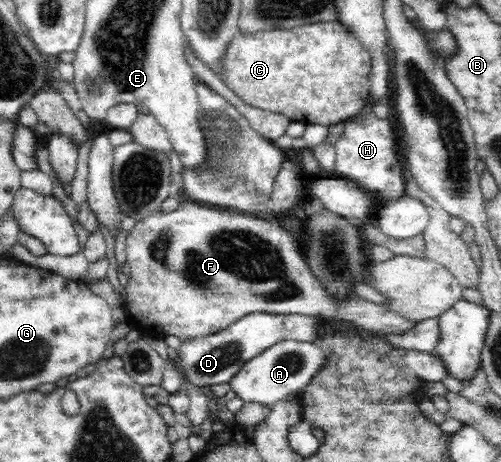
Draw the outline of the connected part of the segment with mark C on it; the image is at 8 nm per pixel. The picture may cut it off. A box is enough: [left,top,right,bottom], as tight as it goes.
[220,21,371,127]

